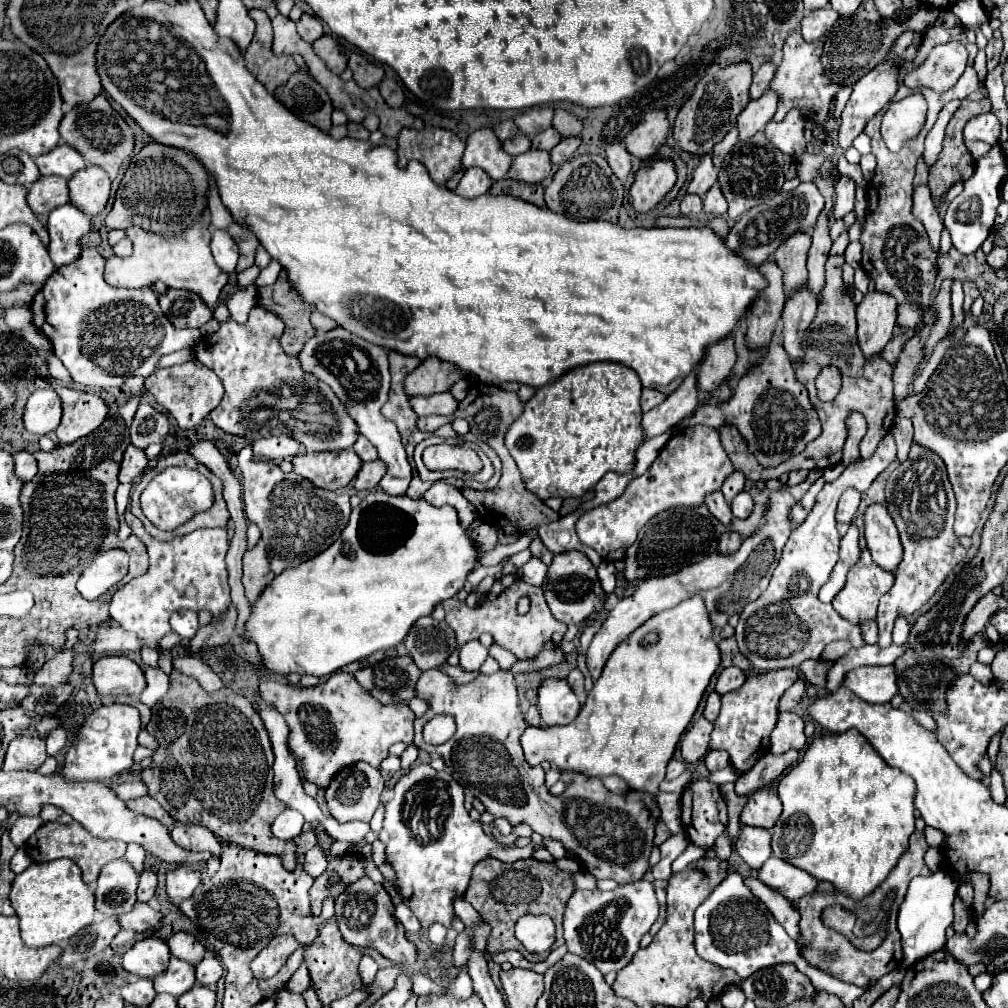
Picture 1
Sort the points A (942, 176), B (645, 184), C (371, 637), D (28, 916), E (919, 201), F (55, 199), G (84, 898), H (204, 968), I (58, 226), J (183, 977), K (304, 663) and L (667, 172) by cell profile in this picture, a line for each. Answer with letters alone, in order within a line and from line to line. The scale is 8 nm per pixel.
A
B L
C K
D G
E
F
H
I
J

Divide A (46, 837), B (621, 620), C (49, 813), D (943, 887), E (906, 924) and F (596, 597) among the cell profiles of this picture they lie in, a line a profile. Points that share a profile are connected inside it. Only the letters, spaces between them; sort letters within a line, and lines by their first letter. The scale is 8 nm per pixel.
A
B
C
D E
F

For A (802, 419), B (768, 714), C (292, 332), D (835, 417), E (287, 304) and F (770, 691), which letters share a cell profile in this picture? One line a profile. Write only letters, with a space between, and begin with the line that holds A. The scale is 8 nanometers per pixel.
A
B F
C E
D

